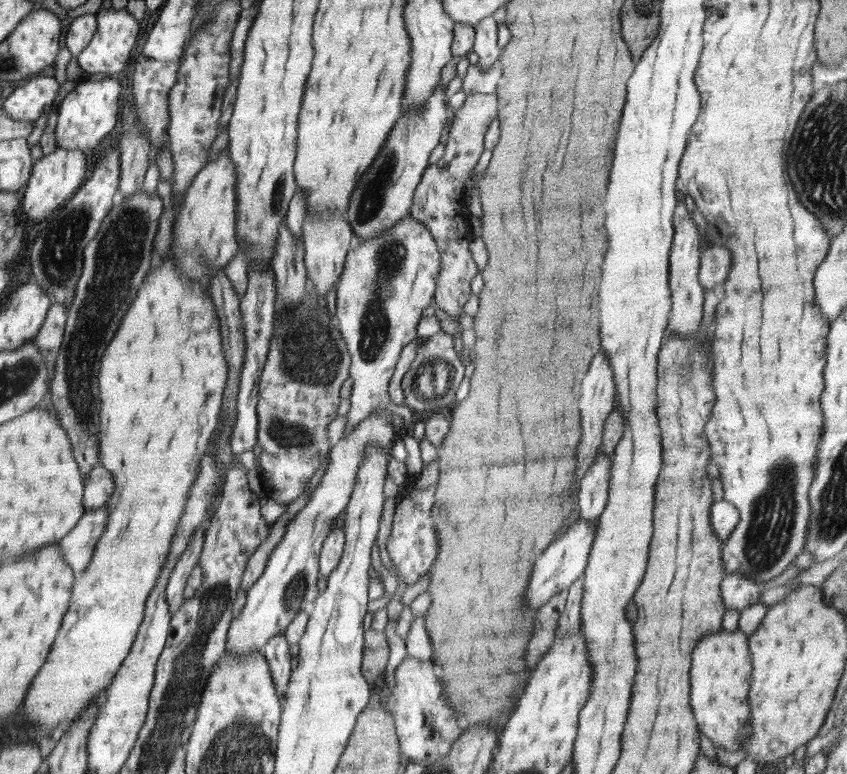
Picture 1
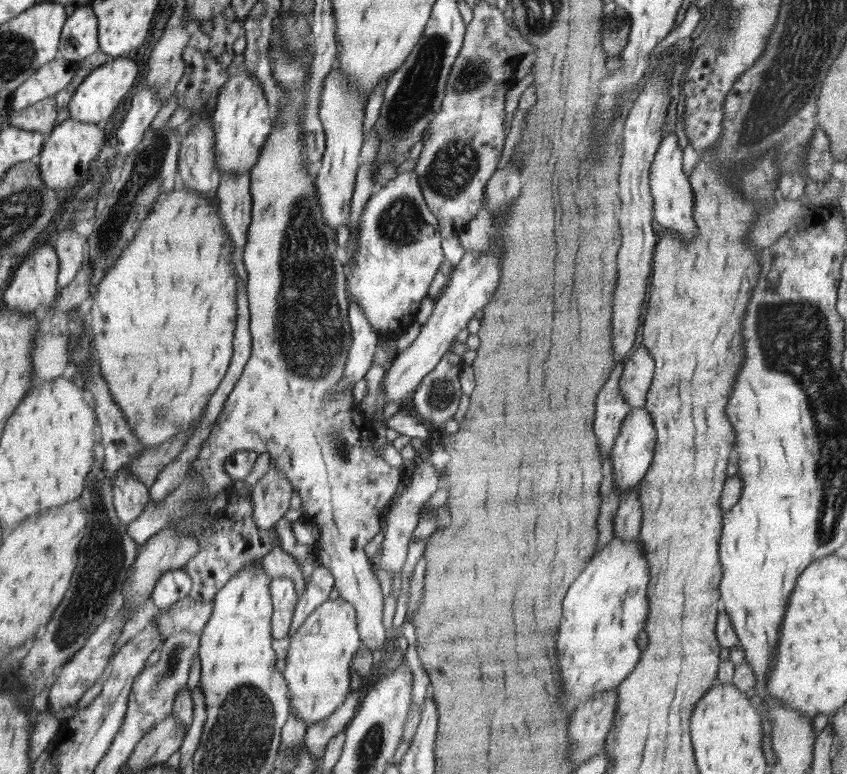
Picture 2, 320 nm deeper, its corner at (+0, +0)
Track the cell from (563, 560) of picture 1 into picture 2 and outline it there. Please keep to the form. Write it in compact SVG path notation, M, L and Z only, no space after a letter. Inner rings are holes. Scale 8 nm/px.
M645 406L632 409L630 414L623 420L611 452L614 478L618 484L617 487L620 494L636 488L644 478L652 463L656 441L656 429L650 412L645 409Z

